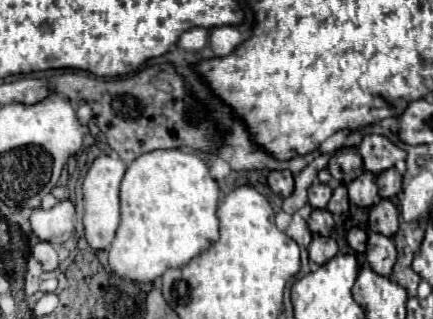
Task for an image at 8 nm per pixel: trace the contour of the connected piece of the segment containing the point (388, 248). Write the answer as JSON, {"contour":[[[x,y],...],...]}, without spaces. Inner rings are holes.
{"contour":[[[370,233],[366,259],[368,259],[368,265],[376,269],[376,273],[388,277],[396,263],[396,247],[392,237],[386,237],[382,233]]]}

